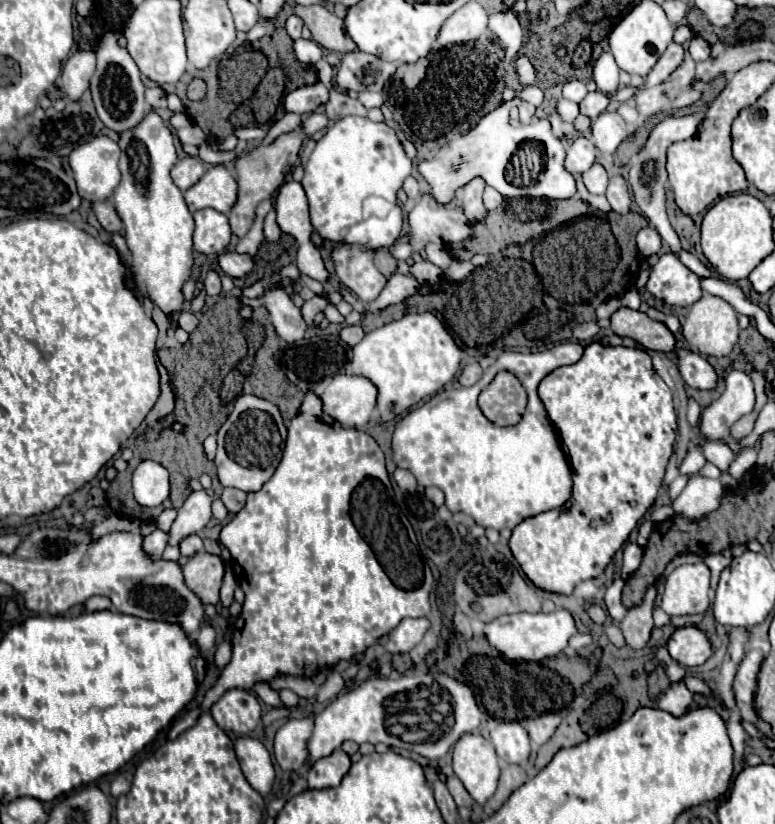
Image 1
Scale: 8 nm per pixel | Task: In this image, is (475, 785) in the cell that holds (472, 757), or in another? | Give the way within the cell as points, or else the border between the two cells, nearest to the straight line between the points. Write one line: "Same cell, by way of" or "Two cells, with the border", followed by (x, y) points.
Same cell, by way of (477, 771)

